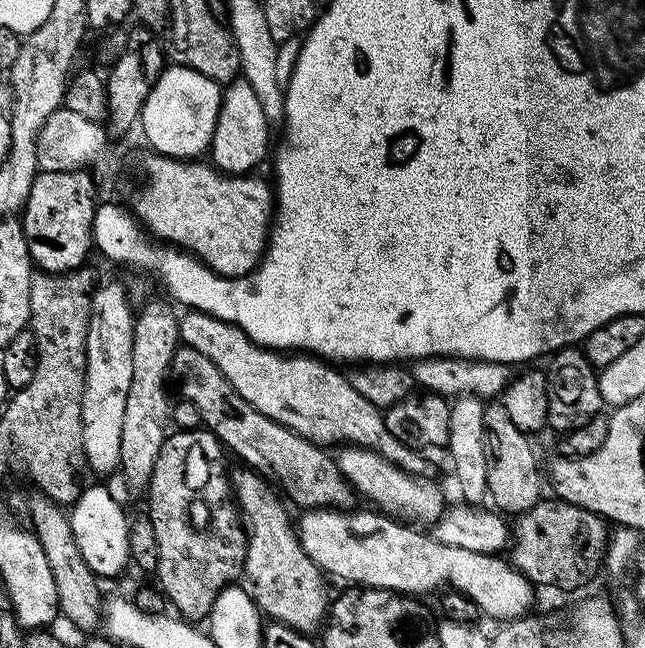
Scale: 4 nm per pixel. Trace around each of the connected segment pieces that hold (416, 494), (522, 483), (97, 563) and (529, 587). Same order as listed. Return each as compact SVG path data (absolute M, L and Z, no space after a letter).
M344 446L337 452L340 453L335 453L334 459L344 479L359 492L359 495L361 492L368 499L374 500L379 505L376 506L385 513L393 514L406 522L416 522L414 520L435 522L444 515L446 511L444 492L434 481L428 480L429 478L412 476L368 448Z
M490 402L485 405L483 412L483 442L485 443L486 453L487 493L489 499L492 498L494 502L493 507L501 513L518 516L532 508L542 498L542 493L540 493L542 480L538 470L538 462L529 440L531 439L527 436L527 433L518 430L514 426L514 422L507 417L503 403Z
M88 485L81 489L79 498L71 505L69 514L72 536L87 566L97 577L118 575L130 562L128 544L129 517L121 504L104 486Z
M309 509L298 520L296 529L300 538L300 545L312 561L321 568L321 571L329 575L334 574L338 578L350 584L363 587L390 589L394 592L402 592L419 596L424 592L430 592L438 586L466 595L475 604L479 611L498 620L505 622L524 616L534 602L535 585L517 570L505 557L495 553L480 552L463 549L458 546L450 546L442 543L433 535L418 532L411 525L397 520L395 517L374 511L343 509Z

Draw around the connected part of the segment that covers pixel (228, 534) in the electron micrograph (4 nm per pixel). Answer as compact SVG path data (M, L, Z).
M173 431L165 435L162 450L158 450L158 462L154 462L154 474L150 474L146 489L146 513L154 524L160 555L158 568L154 573L155 579L160 579L159 587L167 599L173 605L176 603L185 612L181 613L192 622L207 618L219 592L229 582L235 581L236 575L244 572L248 538L234 499L229 469L224 469L224 452L226 453L225 445L212 432Z

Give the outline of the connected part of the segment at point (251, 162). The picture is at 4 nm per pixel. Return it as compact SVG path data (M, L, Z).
M243 78L233 79L223 89L220 98L220 109L210 145L212 167L228 173L229 176L247 176L255 173L259 169L256 167L270 156L268 131L270 125L266 114L262 114L262 102L258 102L258 94L254 94L250 82Z

